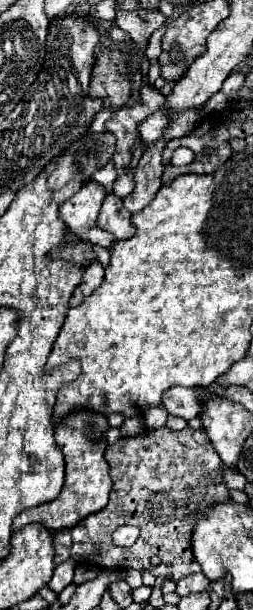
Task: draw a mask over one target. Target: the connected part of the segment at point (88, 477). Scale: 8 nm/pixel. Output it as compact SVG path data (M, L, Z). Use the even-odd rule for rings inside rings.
M78 411L56 425L54 437L60 451L64 453L66 479L60 495L52 503L44 503L40 507L30 509L32 521L44 525L50 531L60 531L76 525L78 521L96 511L102 511L108 505L112 479L108 475L108 463L104 459L106 431L108 431L106 417L94 411Z

